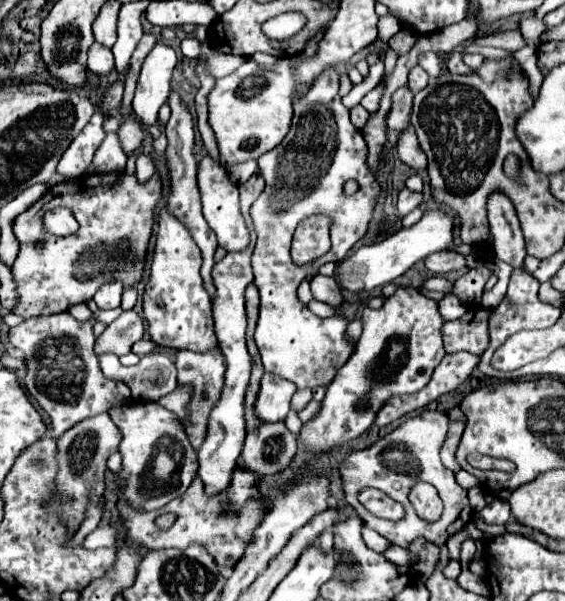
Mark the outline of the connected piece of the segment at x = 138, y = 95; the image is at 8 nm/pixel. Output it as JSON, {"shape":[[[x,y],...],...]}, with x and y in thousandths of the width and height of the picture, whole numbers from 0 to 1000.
{"shape":[[[285,68],[274,72],[274,78],[253,101],[235,161],[235,188],[257,218],[264,208],[278,205],[281,178],[296,168],[303,155],[299,138],[310,108],[313,108],[310,85]]]}

